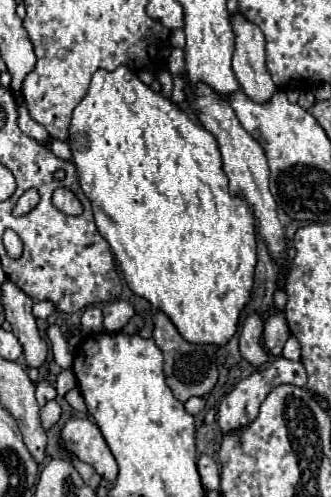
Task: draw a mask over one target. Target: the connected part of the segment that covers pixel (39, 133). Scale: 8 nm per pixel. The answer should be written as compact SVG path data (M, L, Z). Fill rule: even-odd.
M23 102L19 104L19 120L17 120L17 122L19 122L21 132L27 134L29 138L37 140L39 144L49 144L49 142L51 142L51 136L49 136L49 132L45 130L45 126L41 126L39 122L35 122L35 120L29 116L29 112L27 112L27 108L25 108Z

